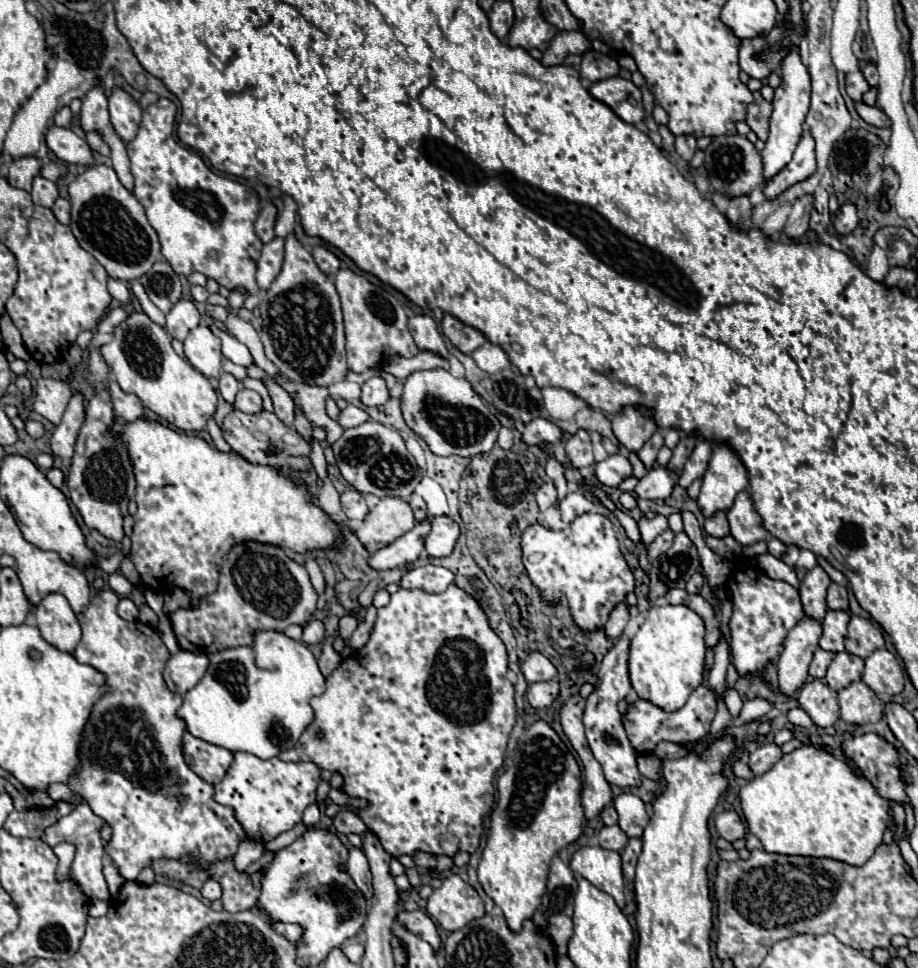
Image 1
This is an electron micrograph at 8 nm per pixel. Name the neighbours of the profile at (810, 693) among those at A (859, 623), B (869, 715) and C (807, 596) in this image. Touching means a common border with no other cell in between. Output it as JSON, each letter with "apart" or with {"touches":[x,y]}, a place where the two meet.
{"A":"apart","B":{"touches":[838,704]},"C":"apart"}

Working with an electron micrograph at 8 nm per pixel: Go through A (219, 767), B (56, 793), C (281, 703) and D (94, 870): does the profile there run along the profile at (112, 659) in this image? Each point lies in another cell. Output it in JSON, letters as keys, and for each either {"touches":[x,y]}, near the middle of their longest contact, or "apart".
{"A":{"touches":[189,766]},"B":{"touches":[71,790]},"C":{"touches":[181,716]},"D":{"touches":[94,812]}}

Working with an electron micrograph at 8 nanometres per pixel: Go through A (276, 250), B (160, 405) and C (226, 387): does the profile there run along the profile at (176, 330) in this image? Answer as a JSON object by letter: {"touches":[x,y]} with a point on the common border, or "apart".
{"A":"apart","B":{"touches":[167,332]},"C":"apart"}

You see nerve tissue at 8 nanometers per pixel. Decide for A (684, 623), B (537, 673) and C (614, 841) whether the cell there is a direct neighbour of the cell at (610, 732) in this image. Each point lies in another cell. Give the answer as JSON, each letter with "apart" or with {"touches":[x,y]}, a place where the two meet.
{"A":{"touches":[628,665]},"B":"apart","C":"apart"}

